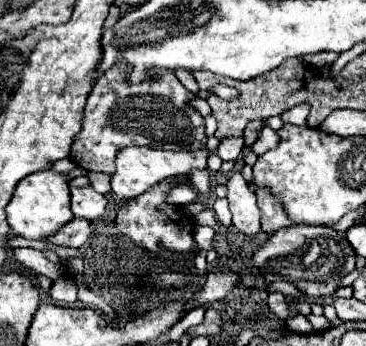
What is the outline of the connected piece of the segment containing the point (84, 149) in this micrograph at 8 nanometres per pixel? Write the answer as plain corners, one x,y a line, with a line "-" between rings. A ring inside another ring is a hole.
114,64
110,72
104,72
98,76
86,104
84,112
84,124
78,136
74,136
70,158
74,164
82,170
94,170
104,174
114,174
114,156
118,150
126,146
148,146
148,148
160,148
160,150
198,150
206,146
206,134
204,134
204,120
202,116
188,106
188,100
194,98
190,90
186,90
180,80
174,76
174,72
162,72
158,80
148,80
146,84
126,84
126,68
122,64

